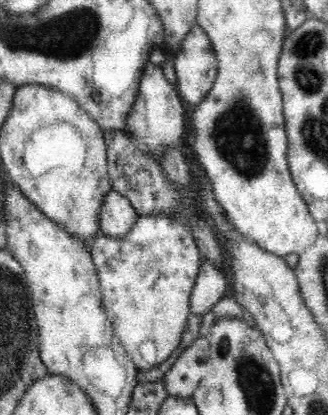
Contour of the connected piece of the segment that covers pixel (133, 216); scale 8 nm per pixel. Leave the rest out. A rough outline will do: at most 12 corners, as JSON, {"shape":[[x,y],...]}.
{"shape":[[111,190],[98,213],[105,236],[122,238],[139,218],[131,202]]}

